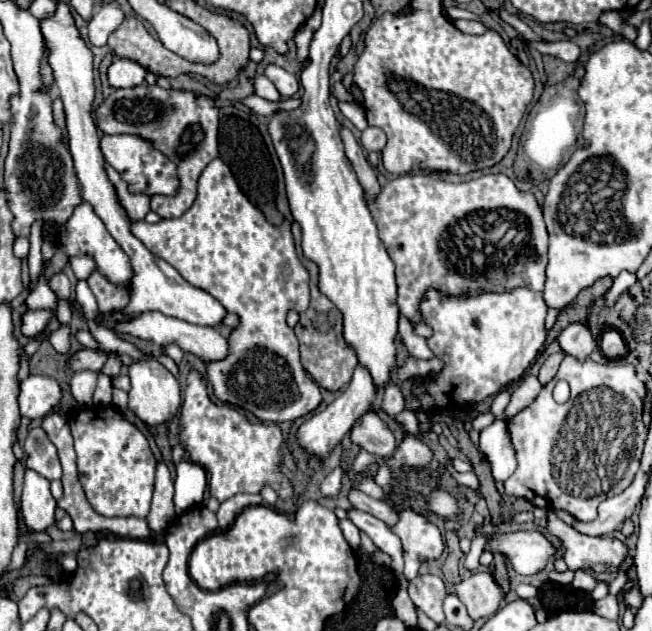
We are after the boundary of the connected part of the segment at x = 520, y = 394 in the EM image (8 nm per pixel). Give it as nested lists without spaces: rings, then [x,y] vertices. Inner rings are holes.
[[[526,375],[522,377],[522,381],[516,385],[516,389],[512,391],[512,397],[510,397],[510,403],[506,407],[506,413],[504,413],[504,419],[510,419],[512,415],[516,415],[518,411],[522,411],[524,407],[528,407],[536,395],[540,393],[542,385],[538,381],[538,377],[534,375]]]

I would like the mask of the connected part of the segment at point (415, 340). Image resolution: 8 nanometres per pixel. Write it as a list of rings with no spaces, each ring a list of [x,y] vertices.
[[[402,315],[402,317],[400,317],[400,335],[402,335],[402,339],[404,339],[410,355],[412,355],[412,357],[418,357],[418,359],[432,359],[434,353],[428,349],[426,339],[414,335],[412,329],[414,329],[412,323],[408,323],[408,319],[404,319],[404,315]]]

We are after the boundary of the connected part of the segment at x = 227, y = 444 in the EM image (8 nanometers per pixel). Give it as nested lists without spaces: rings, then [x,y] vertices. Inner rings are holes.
[[[190,371],[188,375],[180,421],[184,427],[180,441],[184,449],[188,449],[190,461],[202,465],[208,473],[208,491],[218,501],[236,493],[258,493],[264,483],[270,483],[282,499],[292,497],[294,489],[278,469],[280,447],[284,443],[280,429],[274,423],[250,423],[246,415],[234,407],[214,403],[198,371]]]

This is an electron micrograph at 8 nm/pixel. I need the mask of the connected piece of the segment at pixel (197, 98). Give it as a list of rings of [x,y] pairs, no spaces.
[[[136,85],[130,89],[114,89],[112,95],[106,97],[104,103],[98,107],[96,123],[100,131],[106,135],[122,135],[122,133],[140,135],[142,139],[148,139],[152,147],[156,147],[160,153],[168,155],[168,159],[176,163],[176,169],[180,175],[180,191],[176,195],[152,195],[150,197],[152,211],[164,219],[180,217],[192,205],[192,201],[196,199],[198,175],[214,157],[218,157],[218,107],[214,105],[212,97],[190,91],[190,89],[162,89],[158,85],[150,85],[150,87]]]

